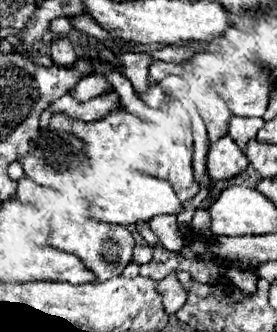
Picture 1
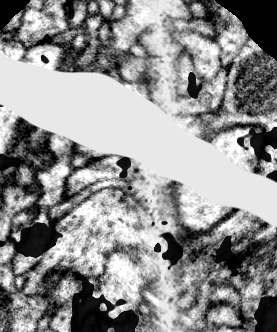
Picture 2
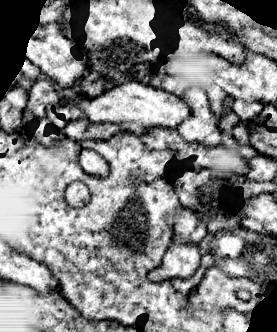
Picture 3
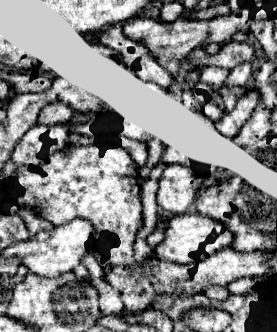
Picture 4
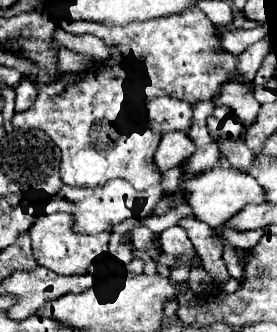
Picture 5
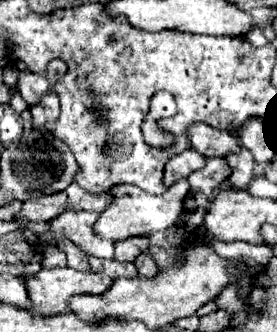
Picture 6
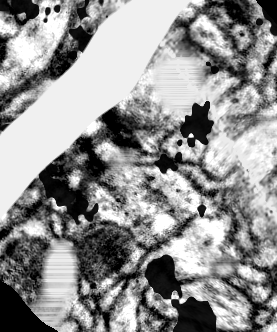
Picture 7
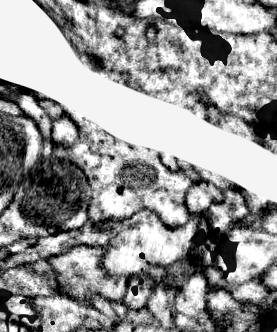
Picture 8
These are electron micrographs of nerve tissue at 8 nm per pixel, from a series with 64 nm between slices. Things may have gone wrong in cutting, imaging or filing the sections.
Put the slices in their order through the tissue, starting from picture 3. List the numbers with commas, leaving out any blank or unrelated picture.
3, 6, 8, 5, 7, 1, 2, 4

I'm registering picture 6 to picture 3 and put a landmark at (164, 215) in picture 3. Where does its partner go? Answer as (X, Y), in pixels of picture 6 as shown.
(75, 126)

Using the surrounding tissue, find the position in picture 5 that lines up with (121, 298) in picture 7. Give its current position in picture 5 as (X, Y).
(13, 211)

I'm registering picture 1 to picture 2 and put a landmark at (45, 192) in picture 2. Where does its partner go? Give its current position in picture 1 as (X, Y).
(141, 86)

